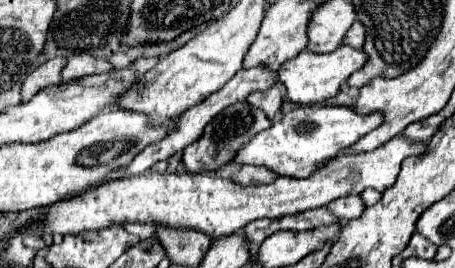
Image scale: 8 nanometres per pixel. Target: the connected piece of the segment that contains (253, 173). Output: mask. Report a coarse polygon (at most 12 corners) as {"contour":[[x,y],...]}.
{"contour":[[246,164],[232,178],[242,186],[270,184],[274,172]]}

